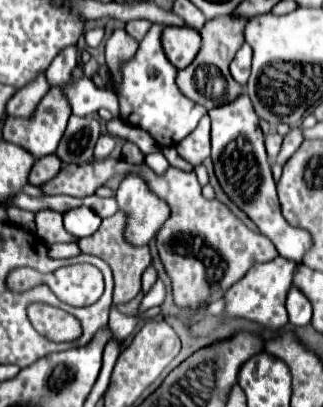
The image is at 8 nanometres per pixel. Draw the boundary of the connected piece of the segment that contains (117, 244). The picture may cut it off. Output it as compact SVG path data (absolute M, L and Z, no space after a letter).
M119 211L117 215L103 219L101 227L91 237L83 237L83 239L77 241L77 245L81 247L81 253L95 255L95 257L109 263L109 267L113 271L113 277L115 277L115 293L113 293L113 303L115 305L131 301L141 291L141 273L151 263L151 253L149 253L147 245L135 247L135 245L127 243L125 225L127 225L127 215L123 211Z

